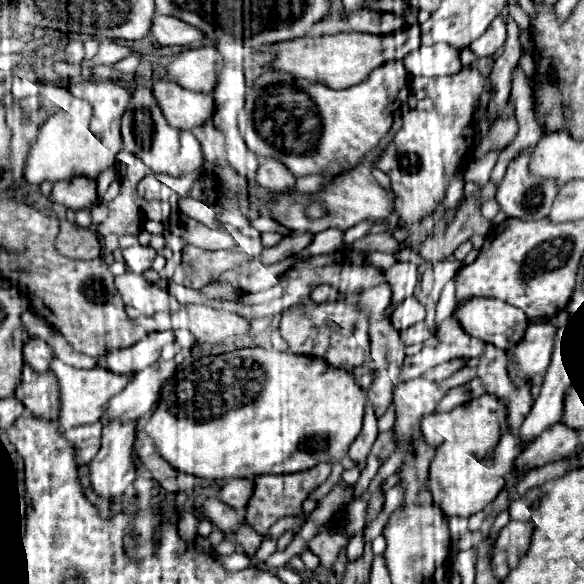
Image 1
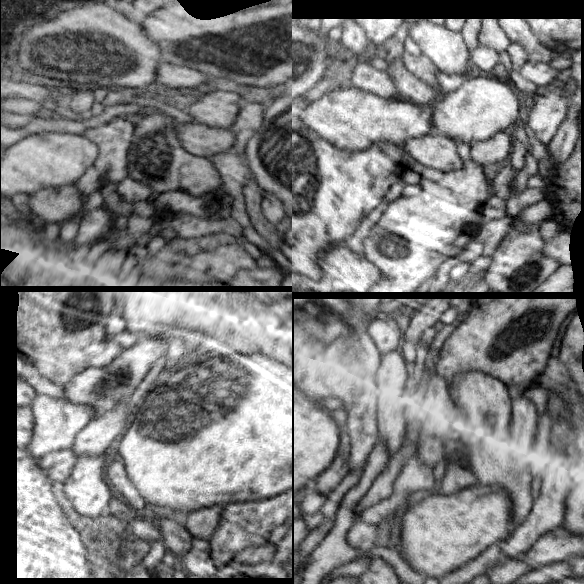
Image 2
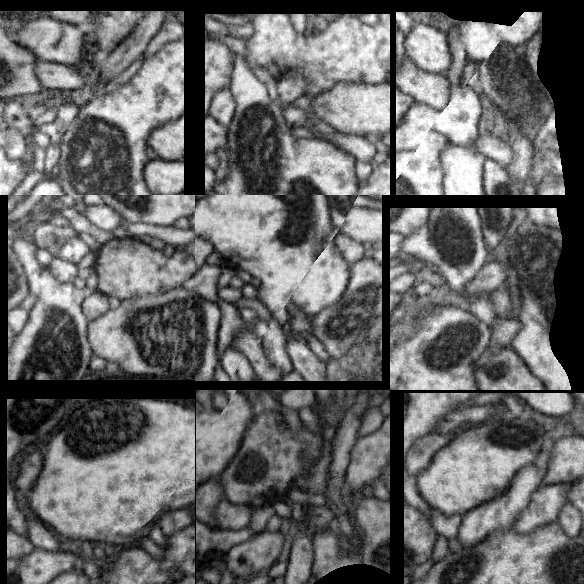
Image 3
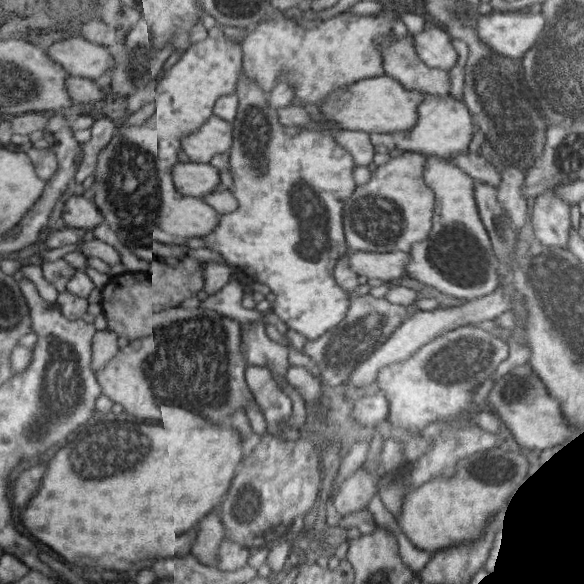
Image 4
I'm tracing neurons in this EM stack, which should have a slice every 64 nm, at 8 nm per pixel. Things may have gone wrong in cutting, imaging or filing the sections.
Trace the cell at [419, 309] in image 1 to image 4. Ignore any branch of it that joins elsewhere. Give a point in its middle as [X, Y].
[288, 235]

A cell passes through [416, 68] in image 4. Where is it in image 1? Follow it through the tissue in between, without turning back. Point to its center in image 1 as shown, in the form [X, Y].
[488, 44]

